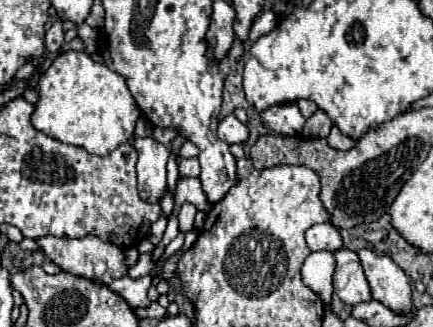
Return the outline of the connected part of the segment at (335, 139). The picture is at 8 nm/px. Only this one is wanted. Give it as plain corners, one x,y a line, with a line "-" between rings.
332,127
330,135
328,135
328,143
332,143
332,147
336,147
336,149
348,151
348,149
352,149
356,145
356,139
346,137
338,127

